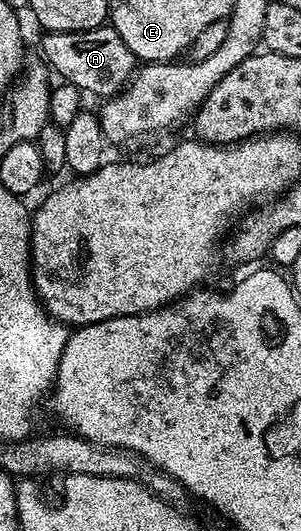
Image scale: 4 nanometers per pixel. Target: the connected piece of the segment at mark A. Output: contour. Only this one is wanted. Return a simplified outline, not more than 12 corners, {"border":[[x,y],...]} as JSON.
{"border":[[110,23],[44,32],[56,78],[114,97],[137,58]]}

